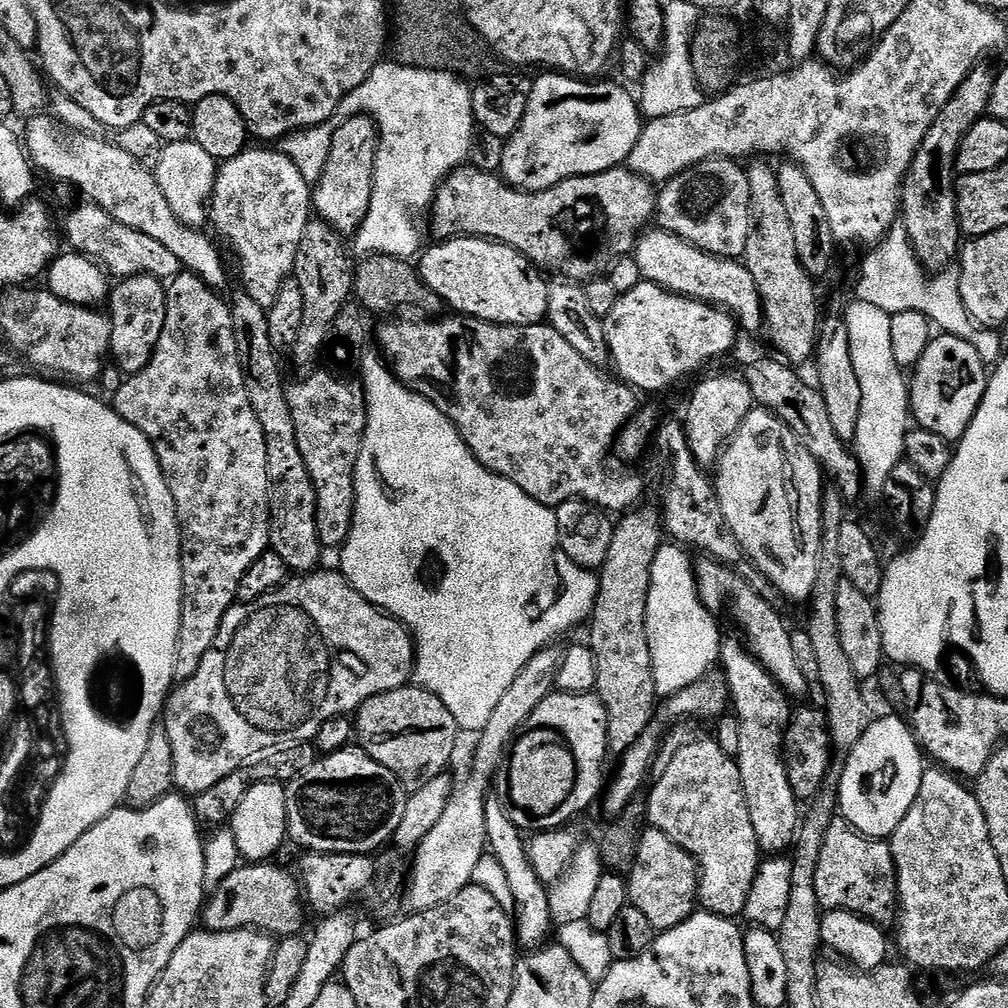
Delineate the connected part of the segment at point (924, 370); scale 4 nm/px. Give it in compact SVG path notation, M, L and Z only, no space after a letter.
M937 335L926 346L910 376L910 412L915 423L938 434L938 438L959 442L986 394L989 375L989 365L970 342L957 336Z

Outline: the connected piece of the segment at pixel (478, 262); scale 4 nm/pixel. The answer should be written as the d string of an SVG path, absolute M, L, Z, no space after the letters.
M457 236L455 240L442 240L433 245L428 253L425 251L419 257L421 260L420 264L418 263L418 271L425 286L438 294L438 298L444 301L453 313L473 316L491 324L530 326L545 323L548 314L549 281L544 280L545 273L529 262L521 252L496 240L484 240L481 236Z

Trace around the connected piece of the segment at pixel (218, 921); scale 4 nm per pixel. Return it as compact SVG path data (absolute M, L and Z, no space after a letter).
M248 862L236 868L234 874L222 878L218 887L211 889L202 909L202 924L209 932L254 928L283 938L301 935L304 912L302 885L293 873L291 876L276 862Z

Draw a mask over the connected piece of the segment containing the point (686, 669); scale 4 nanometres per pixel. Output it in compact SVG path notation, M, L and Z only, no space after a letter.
M660 545L652 567L652 585L646 606L646 630L652 651L656 694L671 698L713 671L720 659L722 632L716 629L717 617L701 604L696 589L693 557L681 545Z

